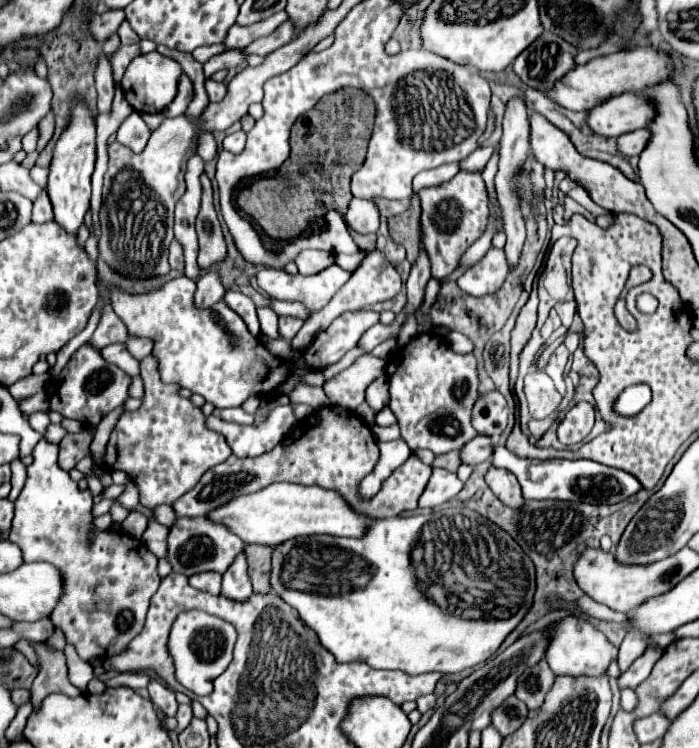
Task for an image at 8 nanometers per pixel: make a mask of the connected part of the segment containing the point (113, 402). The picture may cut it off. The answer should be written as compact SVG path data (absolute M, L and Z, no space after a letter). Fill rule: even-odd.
M85 344L73 354L73 358L65 366L65 370L57 376L55 382L57 382L55 390L53 390L53 378L47 386L51 410L57 410L63 418L73 418L83 424L95 426L107 412L115 410L117 406L121 406L127 400L127 390L129 390L131 378L121 368L107 364L95 348Z

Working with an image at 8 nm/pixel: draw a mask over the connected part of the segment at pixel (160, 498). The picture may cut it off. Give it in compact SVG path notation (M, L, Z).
M153 356L143 358L141 378L145 382L145 396L135 412L125 412L101 458L109 470L123 470L139 486L141 504L149 510L159 504L173 504L179 496L189 492L205 470L221 464L231 450L223 434L205 428L205 414L199 406L193 406L189 398L179 394L179 384L165 384L157 372L157 360Z

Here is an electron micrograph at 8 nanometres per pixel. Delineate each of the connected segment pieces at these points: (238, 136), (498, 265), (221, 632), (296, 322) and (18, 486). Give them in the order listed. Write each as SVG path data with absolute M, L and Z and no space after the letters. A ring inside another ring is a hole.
M239 130L239 132L235 132L235 134L225 136L223 148L229 150L229 152L233 152L233 154L239 154L239 152L243 152L243 148L245 148L245 140L247 140L247 134L245 134L243 130Z
M491 248L473 268L469 268L463 276L457 278L457 284L463 292L479 298L497 292L509 272L511 268L505 258L505 252L499 248Z
M201 610L181 612L173 622L171 636L169 636L169 654L173 656L175 678L179 680L179 684L197 696L205 696L213 692L213 680L221 676L227 670L229 662L233 660L235 640L237 640L235 626L229 624L227 620L211 616ZM211 640L219 640L219 646L211 644ZM215 648L219 648L217 654Z
M279 316L279 334L285 338L285 340L291 340L299 328L303 326L303 320L301 318L291 318L291 316Z
M21 459L14 460L10 465L12 471L12 489L10 491L8 499L11 502L15 502L24 486L27 477L27 472L26 466L23 464Z

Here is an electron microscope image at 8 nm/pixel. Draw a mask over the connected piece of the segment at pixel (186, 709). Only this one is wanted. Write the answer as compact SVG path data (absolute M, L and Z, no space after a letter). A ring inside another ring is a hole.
M181 704L179 706L179 710L177 710L177 732L181 732L181 730L185 730L187 728L187 724L191 722L191 718L193 718L193 712L191 712L191 706L187 706L187 704Z

